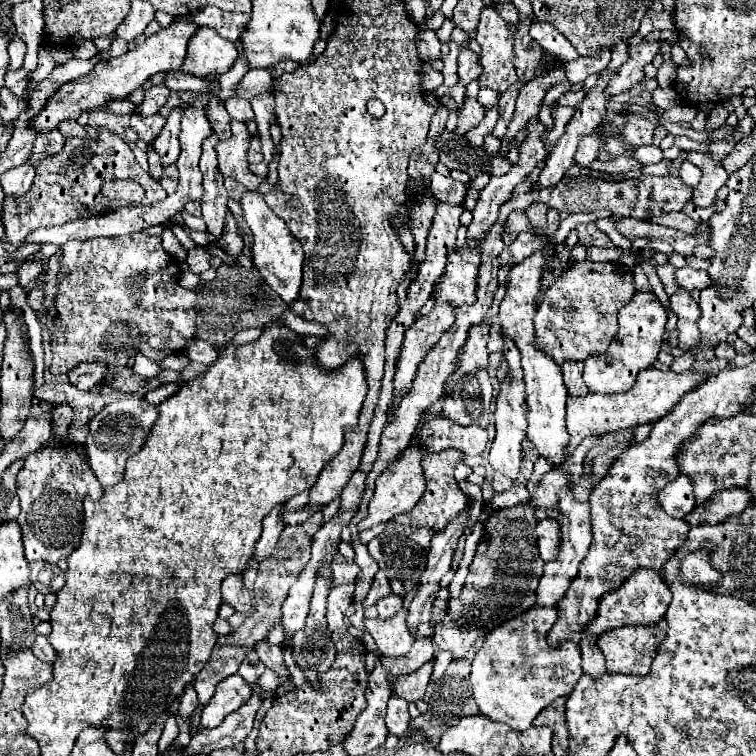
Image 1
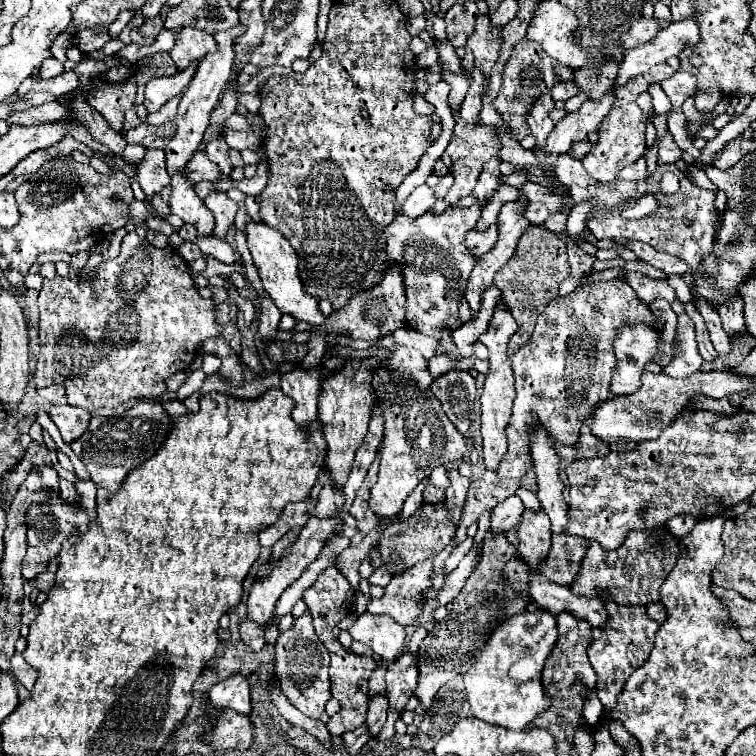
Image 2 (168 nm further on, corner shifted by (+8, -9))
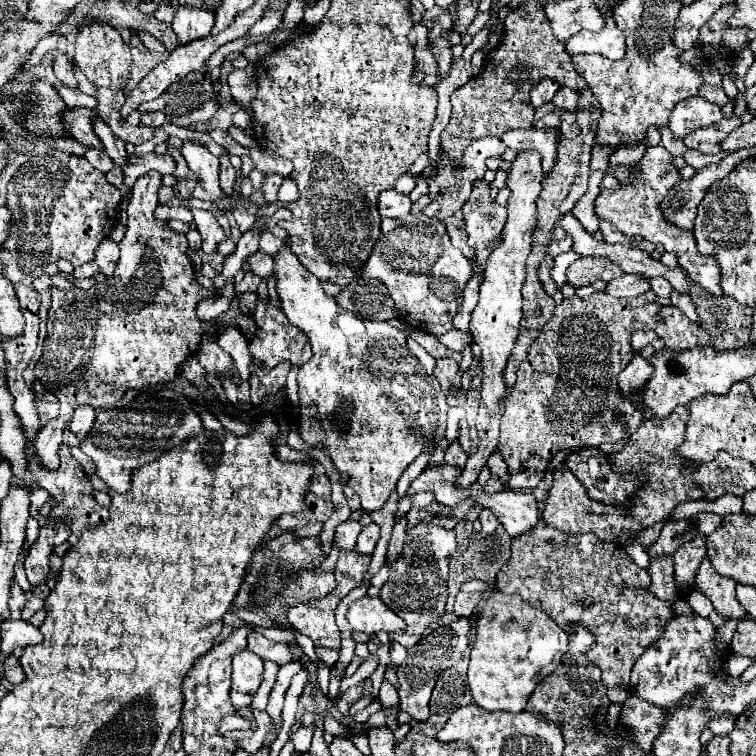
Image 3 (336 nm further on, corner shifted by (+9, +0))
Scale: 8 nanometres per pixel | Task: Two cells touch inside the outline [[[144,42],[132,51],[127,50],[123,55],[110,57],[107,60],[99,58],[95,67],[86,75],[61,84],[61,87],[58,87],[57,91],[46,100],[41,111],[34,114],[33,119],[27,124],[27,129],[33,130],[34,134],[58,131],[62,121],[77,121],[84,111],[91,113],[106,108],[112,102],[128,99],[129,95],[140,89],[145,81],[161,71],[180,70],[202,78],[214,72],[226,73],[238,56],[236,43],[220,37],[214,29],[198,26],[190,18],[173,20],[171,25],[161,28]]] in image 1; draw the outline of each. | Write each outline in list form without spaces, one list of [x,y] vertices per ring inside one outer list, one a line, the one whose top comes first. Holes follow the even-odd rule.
[[[190,18],[175,19],[167,28],[161,30],[152,37],[148,37],[145,43],[137,45],[132,51],[120,56],[110,57],[107,60],[99,58],[98,63],[86,75],[73,81],[61,84],[57,91],[46,100],[45,106],[27,124],[27,129],[34,134],[45,134],[50,131],[58,131],[62,121],[77,121],[84,111],[91,113],[104,109],[112,102],[128,99],[129,95],[148,81],[151,76],[164,71],[172,72],[180,70],[185,60],[186,47],[189,39],[197,32],[198,25]]]
[[[198,26],[197,32],[189,39],[180,71],[202,78],[214,72],[226,73],[237,56],[236,43],[220,37],[214,29]]]

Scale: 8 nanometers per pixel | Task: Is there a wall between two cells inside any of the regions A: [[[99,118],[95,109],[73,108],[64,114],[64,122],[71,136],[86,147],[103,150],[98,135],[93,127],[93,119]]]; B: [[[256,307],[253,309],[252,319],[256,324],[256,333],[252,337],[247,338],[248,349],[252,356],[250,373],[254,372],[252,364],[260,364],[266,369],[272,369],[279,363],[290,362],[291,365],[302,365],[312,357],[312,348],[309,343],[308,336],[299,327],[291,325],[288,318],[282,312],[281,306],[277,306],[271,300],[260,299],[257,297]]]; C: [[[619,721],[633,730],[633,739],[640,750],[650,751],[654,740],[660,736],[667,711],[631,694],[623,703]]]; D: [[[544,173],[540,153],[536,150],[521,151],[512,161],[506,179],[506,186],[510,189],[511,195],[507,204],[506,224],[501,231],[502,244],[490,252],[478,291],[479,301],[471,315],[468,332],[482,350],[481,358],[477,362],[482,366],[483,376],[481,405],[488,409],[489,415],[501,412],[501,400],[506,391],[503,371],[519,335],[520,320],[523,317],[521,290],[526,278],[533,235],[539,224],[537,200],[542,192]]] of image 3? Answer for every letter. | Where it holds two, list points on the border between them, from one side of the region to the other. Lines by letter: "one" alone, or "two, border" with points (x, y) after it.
A: one
B: one
C: one
D: one

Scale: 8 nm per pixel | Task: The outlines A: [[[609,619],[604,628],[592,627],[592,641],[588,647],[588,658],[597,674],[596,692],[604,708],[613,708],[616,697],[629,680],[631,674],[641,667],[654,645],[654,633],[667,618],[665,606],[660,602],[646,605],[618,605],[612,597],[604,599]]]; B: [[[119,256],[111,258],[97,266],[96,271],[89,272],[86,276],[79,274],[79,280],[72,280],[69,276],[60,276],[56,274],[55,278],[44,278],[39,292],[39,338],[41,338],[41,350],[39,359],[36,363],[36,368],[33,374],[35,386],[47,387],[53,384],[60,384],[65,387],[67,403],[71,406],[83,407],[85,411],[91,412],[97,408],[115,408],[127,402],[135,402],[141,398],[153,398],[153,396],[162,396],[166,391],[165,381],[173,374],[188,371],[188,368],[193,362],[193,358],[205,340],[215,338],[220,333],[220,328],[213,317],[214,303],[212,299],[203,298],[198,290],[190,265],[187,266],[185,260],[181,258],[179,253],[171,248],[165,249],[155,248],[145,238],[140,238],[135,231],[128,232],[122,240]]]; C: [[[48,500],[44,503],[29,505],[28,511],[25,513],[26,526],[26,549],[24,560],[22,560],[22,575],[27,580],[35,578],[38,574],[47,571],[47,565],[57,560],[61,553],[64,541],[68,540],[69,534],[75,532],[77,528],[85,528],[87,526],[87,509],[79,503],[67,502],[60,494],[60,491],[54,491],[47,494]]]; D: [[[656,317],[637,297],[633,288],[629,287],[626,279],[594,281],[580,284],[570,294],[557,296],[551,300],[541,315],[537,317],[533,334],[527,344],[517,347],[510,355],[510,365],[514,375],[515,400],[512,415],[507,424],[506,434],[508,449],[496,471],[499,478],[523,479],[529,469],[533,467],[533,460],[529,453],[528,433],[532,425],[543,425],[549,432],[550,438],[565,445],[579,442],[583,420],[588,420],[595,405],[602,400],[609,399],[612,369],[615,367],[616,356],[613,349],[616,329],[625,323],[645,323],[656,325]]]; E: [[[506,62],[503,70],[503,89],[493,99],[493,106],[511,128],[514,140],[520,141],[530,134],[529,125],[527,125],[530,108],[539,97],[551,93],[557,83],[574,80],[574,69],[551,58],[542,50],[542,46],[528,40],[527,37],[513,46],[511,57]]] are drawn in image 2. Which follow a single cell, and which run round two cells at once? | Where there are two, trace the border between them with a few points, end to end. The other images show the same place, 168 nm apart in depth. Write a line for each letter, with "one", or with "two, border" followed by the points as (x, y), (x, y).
A: two, border (645, 605), (645, 613), (659, 624)
B: one
C: one
D: one
E: one

